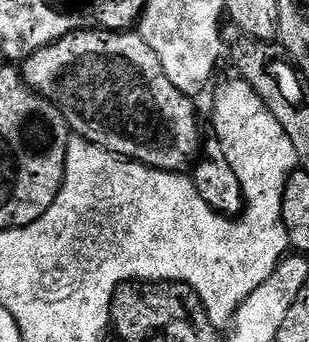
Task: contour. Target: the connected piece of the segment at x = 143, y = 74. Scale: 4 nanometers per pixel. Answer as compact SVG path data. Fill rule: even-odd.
M134 30L74 31L72 35L66 35L22 60L21 74L37 94L48 99L63 114L68 128L78 138L104 147L114 155L159 171L179 173L190 168L200 154L199 119L195 116L195 103L191 100L194 98L179 91L177 85L165 77L165 69L161 69L157 53L153 53L142 35Z

